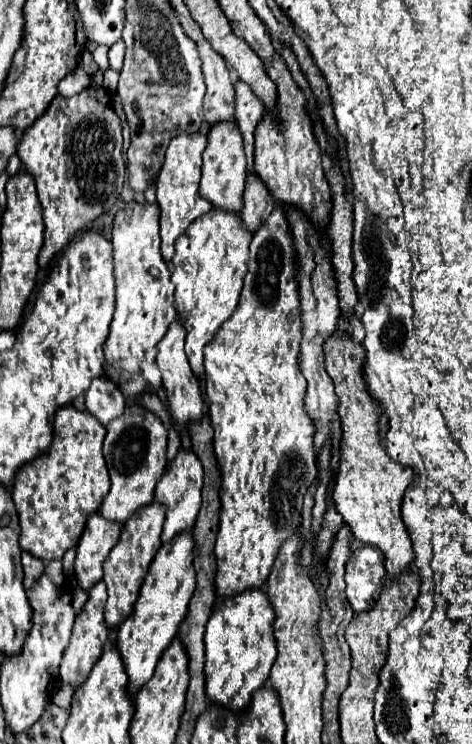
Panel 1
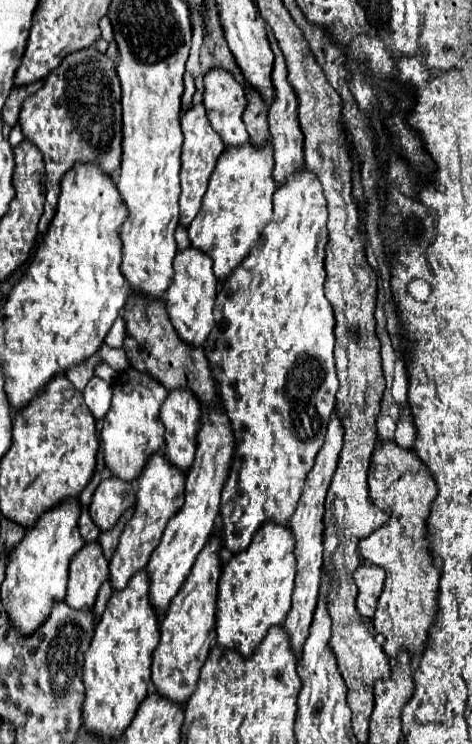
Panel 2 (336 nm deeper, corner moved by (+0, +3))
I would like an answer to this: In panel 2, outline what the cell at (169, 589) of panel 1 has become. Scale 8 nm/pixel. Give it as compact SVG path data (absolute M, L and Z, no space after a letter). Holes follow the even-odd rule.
M219 407L219 411L211 411L211 415L201 417L201 431L199 431L199 445L197 445L195 461L191 465L191 471L187 473L185 503L169 519L163 539L157 545L157 549L151 553L151 559L145 569L151 579L149 581L149 603L157 615L163 615L167 611L171 599L177 595L183 581L189 577L189 571L197 555L209 543L215 517L219 515L221 489L227 479L231 455L233 455L233 435L227 423L227 415Z

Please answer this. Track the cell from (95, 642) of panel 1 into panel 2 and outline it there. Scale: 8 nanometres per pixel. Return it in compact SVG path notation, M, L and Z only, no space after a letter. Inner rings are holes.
M87 543L69 567L69 587L65 603L77 611L91 611L101 585L109 577L109 563L99 543Z

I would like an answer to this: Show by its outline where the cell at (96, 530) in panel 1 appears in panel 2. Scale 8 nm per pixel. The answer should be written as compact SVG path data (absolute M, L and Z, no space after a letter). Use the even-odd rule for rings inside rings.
M107 477L99 483L89 505L89 513L99 531L111 531L123 511L135 503L135 493L131 483L119 483L119 479Z

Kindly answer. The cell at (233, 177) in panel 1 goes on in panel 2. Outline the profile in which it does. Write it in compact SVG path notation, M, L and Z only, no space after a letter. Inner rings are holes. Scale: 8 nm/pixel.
M211 69L205 75L203 105L211 127L223 139L225 147L241 147L249 141L241 119L247 105L245 91L231 73L225 69Z

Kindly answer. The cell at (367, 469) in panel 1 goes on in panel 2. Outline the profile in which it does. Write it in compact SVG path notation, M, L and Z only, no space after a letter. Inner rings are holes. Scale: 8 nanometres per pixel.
M383 441L375 447L369 467L369 497L379 509L391 511L391 519L359 541L359 553L387 573L373 625L385 637L383 651L389 657L395 657L401 649L407 649L411 655L421 653L437 613L439 571L433 565L425 537L425 521L435 493L435 481L411 449L399 447L395 441Z

